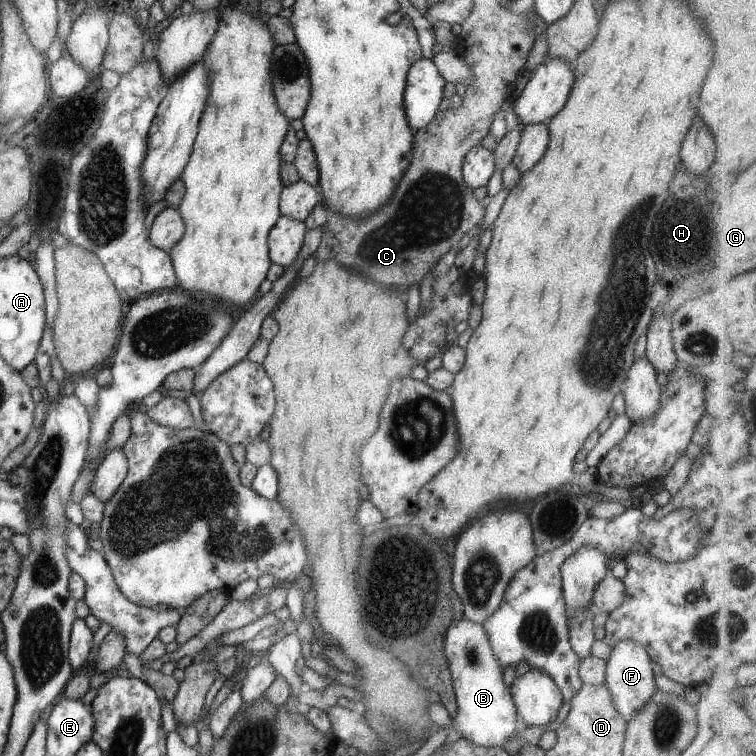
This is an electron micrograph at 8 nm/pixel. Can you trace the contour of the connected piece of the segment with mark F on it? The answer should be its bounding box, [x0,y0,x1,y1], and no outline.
[604,639,657,719]

